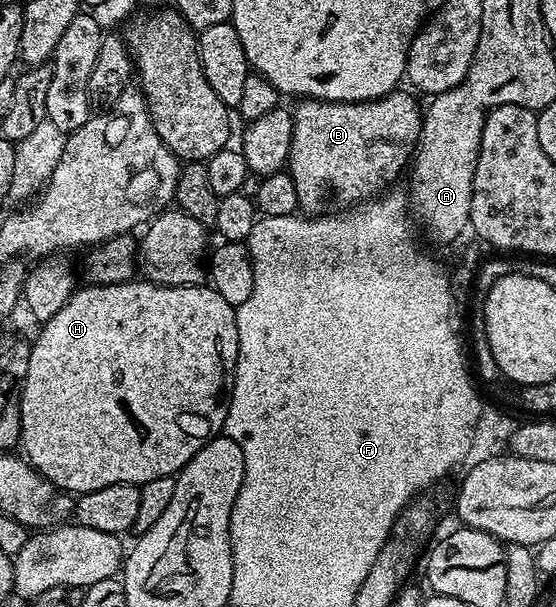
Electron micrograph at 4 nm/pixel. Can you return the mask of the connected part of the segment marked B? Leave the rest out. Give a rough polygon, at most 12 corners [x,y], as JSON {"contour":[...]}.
{"contour":[[410,92],[294,106],[299,209],[382,194],[424,110]]}

